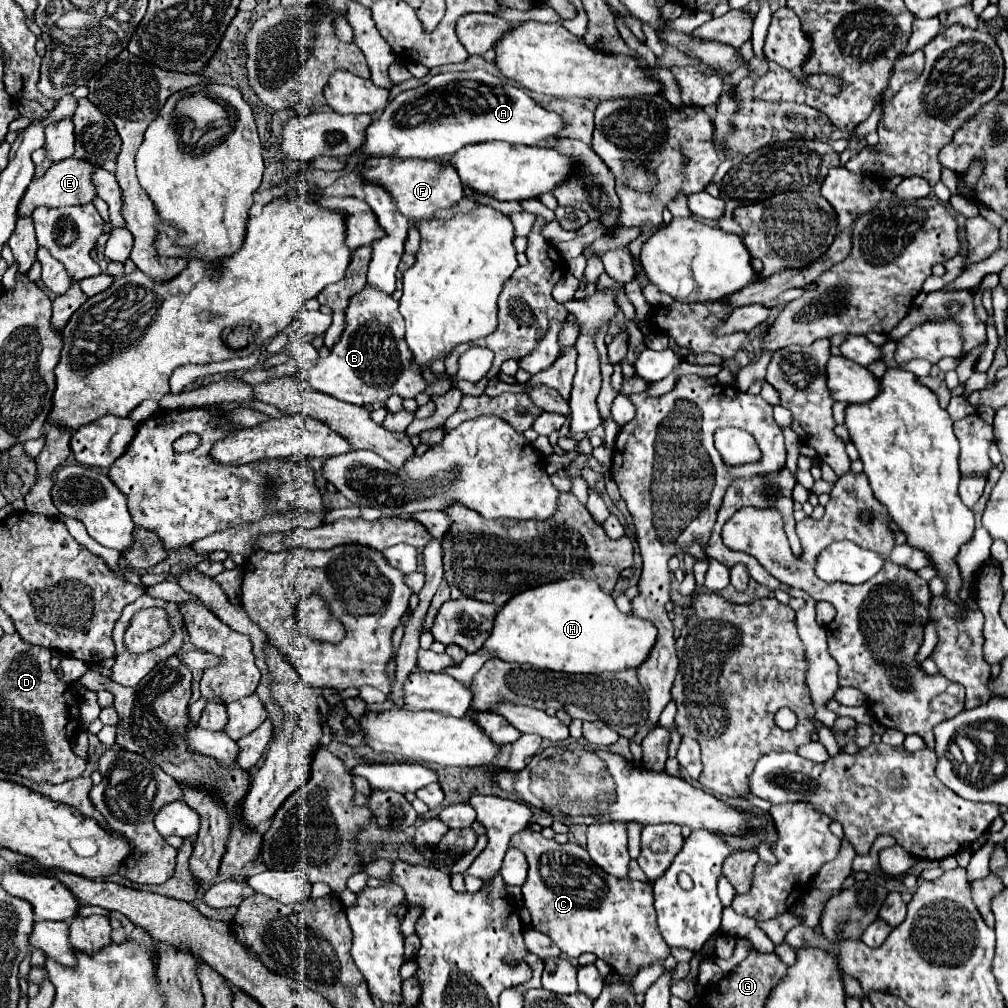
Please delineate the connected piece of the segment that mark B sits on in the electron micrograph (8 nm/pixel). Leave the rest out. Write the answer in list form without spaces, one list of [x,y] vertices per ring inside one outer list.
[[[365,285],[357,295],[353,295],[353,299],[349,301],[347,313],[345,313],[345,331],[341,333],[339,341],[333,345],[331,353],[327,357],[319,357],[315,361],[307,361],[301,365],[297,377],[307,381],[315,391],[319,393],[327,393],[335,399],[353,403],[353,405],[371,405],[375,401],[387,401],[391,395],[399,395],[401,399],[413,399],[419,393],[425,391],[425,381],[421,377],[419,367],[415,367],[411,363],[411,351],[403,341],[403,317],[399,315],[399,303],[379,291],[377,287]]]

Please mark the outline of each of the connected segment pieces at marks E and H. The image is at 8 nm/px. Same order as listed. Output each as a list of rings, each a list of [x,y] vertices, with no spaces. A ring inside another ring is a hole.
[[[63,159],[59,163],[53,163],[49,167],[49,171],[43,177],[37,177],[31,181],[31,185],[27,187],[19,207],[17,207],[17,215],[19,217],[29,217],[33,213],[35,207],[67,207],[67,205],[83,205],[89,203],[95,197],[95,189],[91,185],[91,173],[95,171],[95,165],[87,163],[87,161],[79,161],[79,159]]]
[[[581,577],[561,579],[511,597],[497,611],[493,633],[483,646],[443,671],[459,683],[465,683],[465,687],[471,685],[473,675],[491,657],[567,674],[599,675],[639,667],[647,659],[655,637],[657,629],[653,623],[621,613],[613,597],[603,593],[595,581]]]

